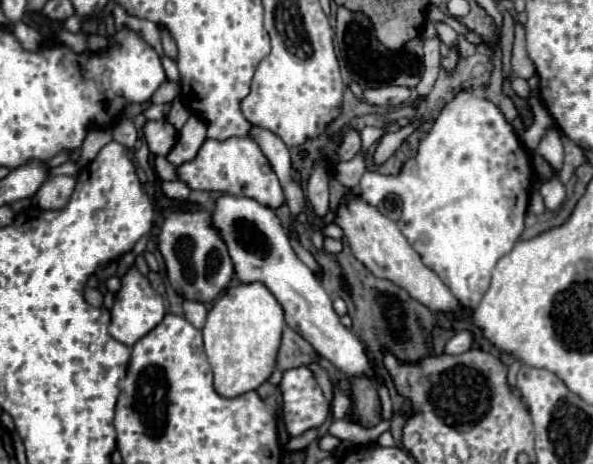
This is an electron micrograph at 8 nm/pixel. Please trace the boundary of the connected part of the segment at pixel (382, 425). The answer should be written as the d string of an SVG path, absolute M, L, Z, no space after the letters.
M340 419L333 421L328 433L341 441L349 441L356 445L366 445L376 441L382 433L390 429L390 425L391 420L382 420L373 428L363 428L356 422L343 424L343 419Z

